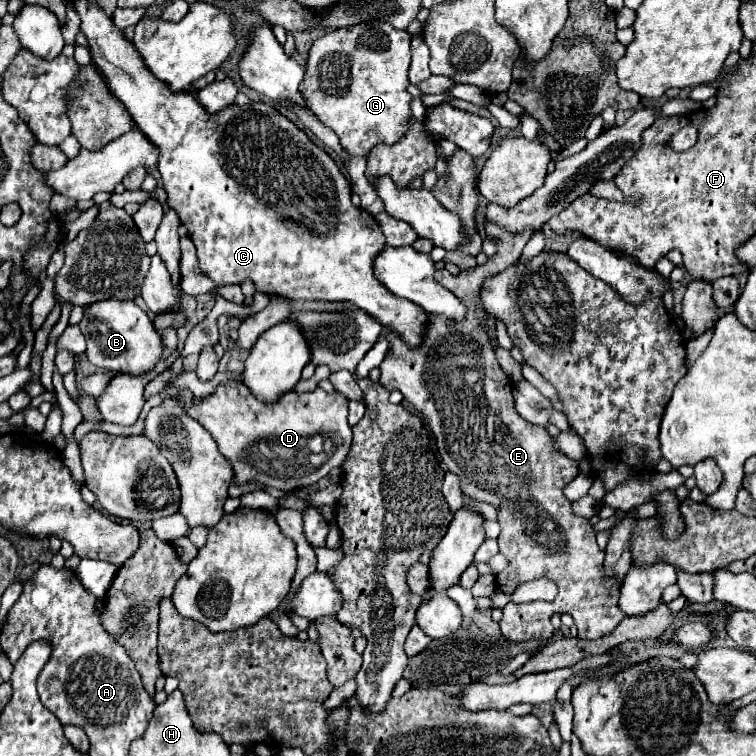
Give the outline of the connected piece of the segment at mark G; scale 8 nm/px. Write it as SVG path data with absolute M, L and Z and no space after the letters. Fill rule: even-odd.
M368 22L332 30L312 44L302 88L304 98L320 122L338 134L342 148L352 156L368 156L376 144L396 144L408 132L412 118L412 94L406 90L410 84L410 40L412 36L406 30L396 30L388 22Z

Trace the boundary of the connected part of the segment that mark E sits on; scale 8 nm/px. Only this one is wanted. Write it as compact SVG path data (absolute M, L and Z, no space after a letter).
M488 222L484 230L486 230L486 236L494 240L494 246L496 246L494 256L490 256L482 266L462 270L458 276L452 276L446 268L440 268L436 272L436 280L440 280L444 288L448 288L450 292L454 292L466 302L468 320L464 320L464 324L448 324L444 316L430 316L426 340L418 350L408 348L400 338L396 338L394 334L388 334L386 340L390 348L384 362L380 364L380 372L382 372L380 384L384 384L384 388L388 390L400 390L404 398L418 412L422 412L422 416L428 420L436 436L436 446L442 456L442 462L448 466L450 472L454 472L460 478L462 492L476 500L490 502L500 510L498 522L502 526L502 532L498 536L498 542L500 542L500 552L508 558L510 564L504 572L496 576L498 588L504 594L512 594L518 584L536 580L542 576L552 580L558 586L558 596L552 602L546 602L546 600L536 600L530 604L508 602L504 606L500 630L506 636L506 640L520 642L520 640L532 640L532 638L550 638L554 632L550 620L552 614L556 612L572 614L578 628L578 636L594 640L612 632L626 618L626 614L618 606L620 580L616 576L604 578L604 552L596 544L594 526L586 518L574 514L572 502L562 492L566 484L570 484L580 474L578 462L568 458L554 446L554 438L548 434L546 428L528 424L516 412L514 400L512 400L512 382L498 366L498 360L488 344L488 338L472 310L472 302L480 302L478 294L480 294L480 284L484 282L484 276L502 272L508 264L514 264L520 258L522 248L528 242L532 232L524 232L524 236L512 236L510 232L504 232L502 228L496 228L496 224L488 224Z

